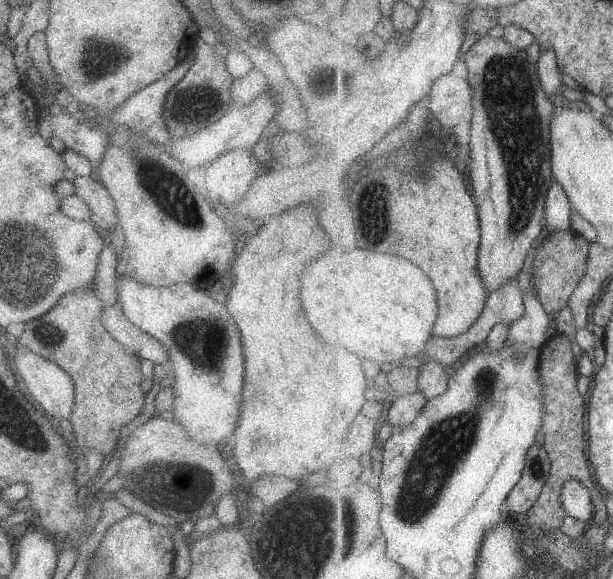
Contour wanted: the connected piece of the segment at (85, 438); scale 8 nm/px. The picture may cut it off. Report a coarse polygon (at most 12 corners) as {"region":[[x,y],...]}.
{"region":[[94,285],[23,324],[18,345],[76,389],[75,447],[113,452],[139,415],[138,355]]}

